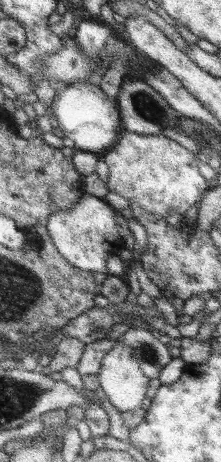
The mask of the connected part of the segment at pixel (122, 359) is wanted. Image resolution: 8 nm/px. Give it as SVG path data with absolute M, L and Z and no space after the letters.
M119 336L113 342L115 346L101 358L101 368L97 372L99 394L119 412L135 410L145 398L149 378L143 376L133 350L123 342L123 338Z

